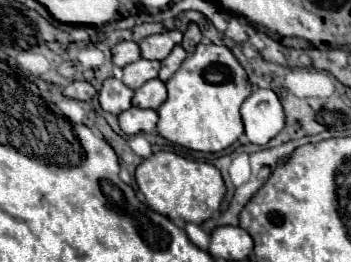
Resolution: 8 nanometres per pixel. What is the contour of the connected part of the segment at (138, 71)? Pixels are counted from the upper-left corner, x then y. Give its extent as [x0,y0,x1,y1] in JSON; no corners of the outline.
[122,59,160,89]

